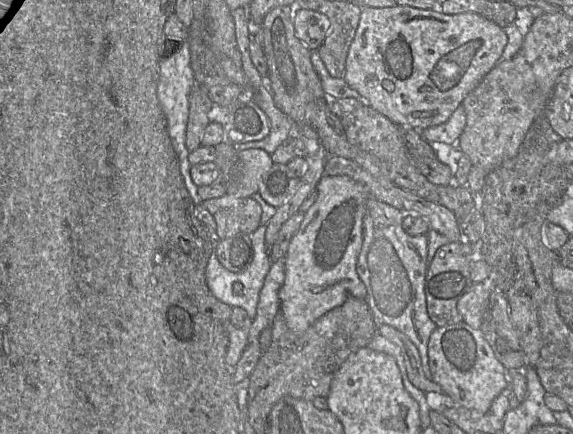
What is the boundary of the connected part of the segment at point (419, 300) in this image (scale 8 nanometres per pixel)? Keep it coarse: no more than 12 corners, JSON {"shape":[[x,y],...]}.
{"shape":[[367,199],[356,270],[375,326],[419,352],[432,380],[424,287],[428,240]]}

